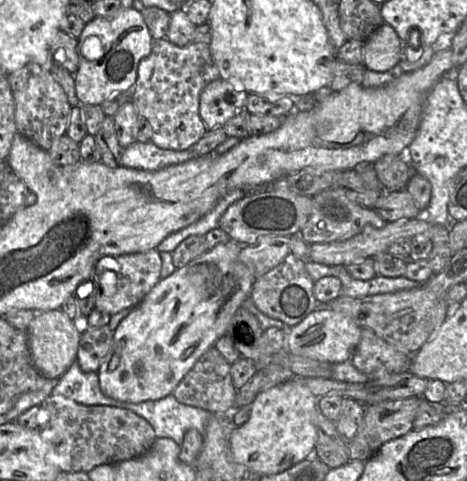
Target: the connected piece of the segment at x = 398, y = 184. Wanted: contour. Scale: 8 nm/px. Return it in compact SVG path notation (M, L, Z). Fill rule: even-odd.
M385 154L374 162L380 182L390 192L406 190L409 181L409 166L398 154Z

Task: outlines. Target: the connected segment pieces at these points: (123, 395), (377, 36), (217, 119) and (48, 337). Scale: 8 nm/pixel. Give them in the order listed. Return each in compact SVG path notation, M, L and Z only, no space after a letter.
M229 239L176 269L170 276L160 279L121 321L114 331L113 344L97 371L101 391L106 396L121 402L139 403L173 393L201 355L225 335L233 316L251 294L257 278L239 259L243 246Z
M382 23L364 42L363 64L366 69L385 72L399 62L401 39L392 26Z
M219 78L207 84L199 96L199 115L207 130L223 125L244 108L247 92L236 90Z
M61 309L38 313L26 332L32 362L45 378L60 378L76 360L82 334Z

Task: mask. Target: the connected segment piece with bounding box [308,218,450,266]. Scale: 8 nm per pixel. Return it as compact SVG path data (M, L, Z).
M402 218L393 222L386 222L382 228L375 228L371 225L366 225L361 232L345 241L312 243L309 246L308 260L328 266L348 266L350 264L361 263L366 258L387 251L388 247L399 238L413 238L417 235L423 235L428 237L433 244L438 242L448 243L449 233L447 227L442 224L416 218Z

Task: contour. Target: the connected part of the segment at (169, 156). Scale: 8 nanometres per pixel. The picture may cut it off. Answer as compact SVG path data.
M134 142L122 149L120 167L131 169L157 171L164 167L181 164L200 155L192 149L175 151L162 149L152 142Z

